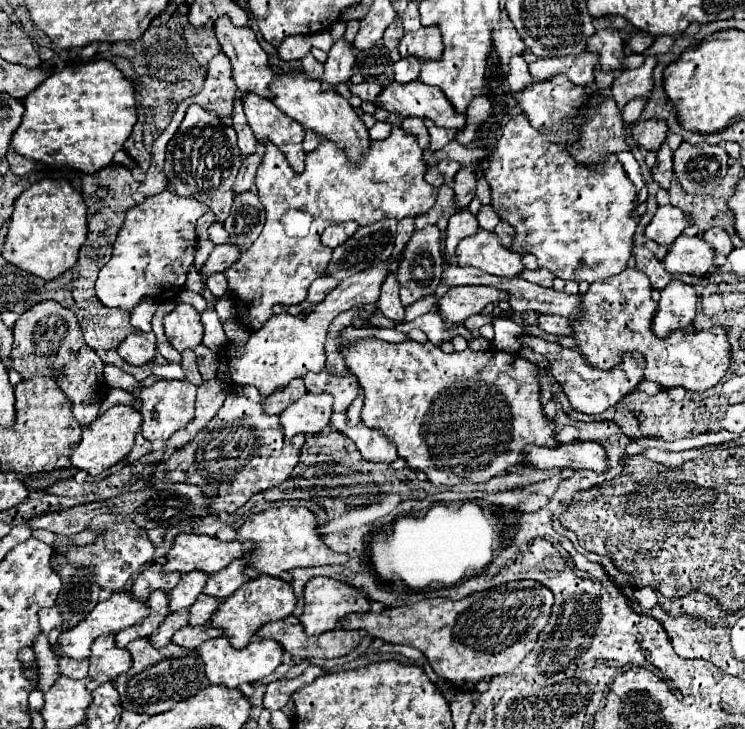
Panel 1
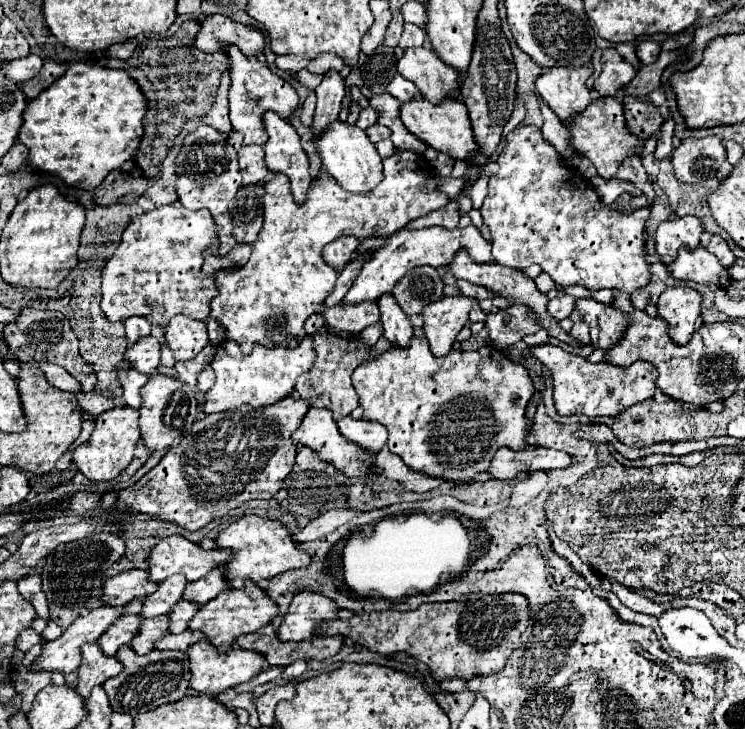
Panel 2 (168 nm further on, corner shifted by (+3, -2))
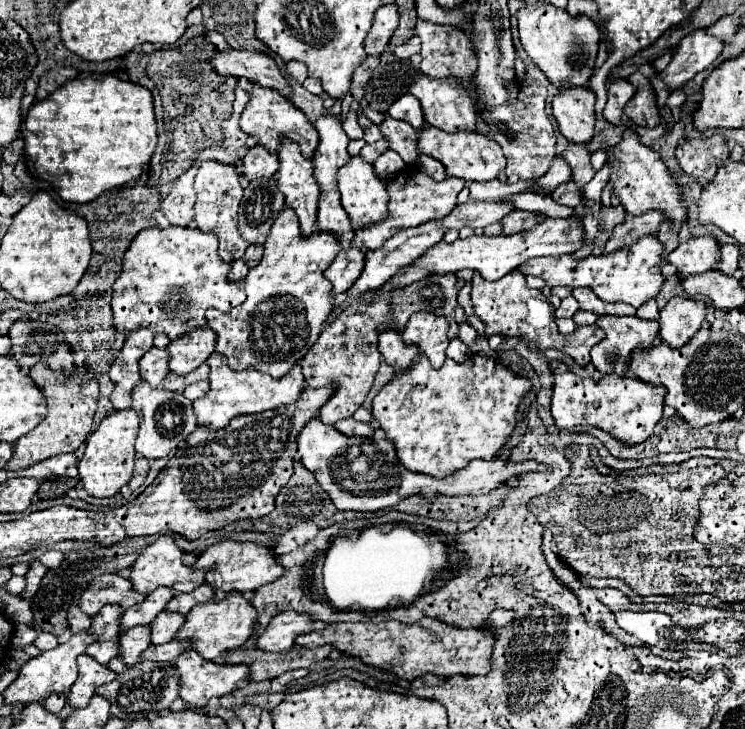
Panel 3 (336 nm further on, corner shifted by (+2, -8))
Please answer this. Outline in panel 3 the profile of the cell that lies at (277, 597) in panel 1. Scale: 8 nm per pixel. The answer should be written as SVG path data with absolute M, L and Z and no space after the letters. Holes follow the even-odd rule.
M233 592L219 602L211 600L211 602L193 606L193 610L187 614L187 622L177 630L175 638L177 640L191 640L195 650L205 660L215 660L223 652L241 648L249 640L249 636L255 632L255 622L257 622L257 610L253 608L253 604L249 600L245 600L243 594Z

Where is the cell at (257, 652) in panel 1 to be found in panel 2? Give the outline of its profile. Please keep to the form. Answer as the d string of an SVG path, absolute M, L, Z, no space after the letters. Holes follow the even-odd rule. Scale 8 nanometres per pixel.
M208 640L192 644L188 648L186 656L190 660L190 674L192 674L190 688L194 688L200 694L212 694L212 696L218 694L218 692L224 692L224 690L228 690L236 684L248 682L250 678L254 678L264 668L264 656L262 654L242 650L242 648L232 648L224 654L218 654L216 648Z

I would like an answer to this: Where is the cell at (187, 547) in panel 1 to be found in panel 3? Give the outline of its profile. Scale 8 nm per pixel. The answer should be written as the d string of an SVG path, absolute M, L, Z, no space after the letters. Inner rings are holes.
M161 536L151 546L143 548L141 554L139 554L139 558L135 560L133 572L129 576L131 582L133 582L133 586L135 586L135 590L141 592L141 594L151 594L159 586L171 586L177 592L191 592L197 586L201 586L203 580L205 580L205 572L207 570L183 564L183 560L181 560L183 556L185 556L185 552L177 546L177 542L171 536Z

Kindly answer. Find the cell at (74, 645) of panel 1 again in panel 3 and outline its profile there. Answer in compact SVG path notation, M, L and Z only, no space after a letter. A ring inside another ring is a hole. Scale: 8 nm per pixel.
M81 630L77 634L73 634L65 644L59 644L57 648L53 650L47 650L43 652L41 656L37 658L31 658L19 672L17 680L3 692L3 698L5 698L5 704L13 704L13 702L23 702L23 704L29 704L29 702L41 702L47 694L51 692L67 692L75 678L77 678L77 664L75 664L75 658L79 654L85 654L87 646L93 644L97 640L95 634L87 632L87 630Z

